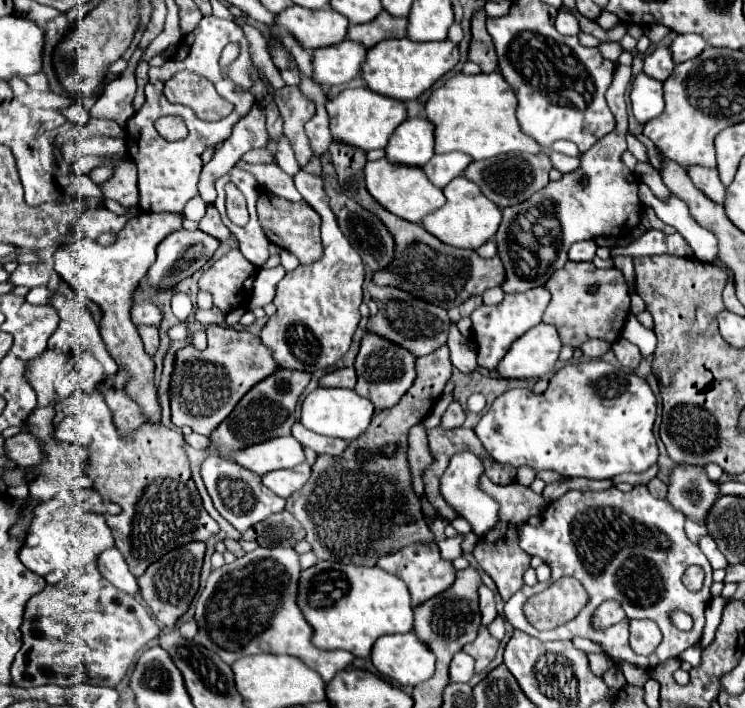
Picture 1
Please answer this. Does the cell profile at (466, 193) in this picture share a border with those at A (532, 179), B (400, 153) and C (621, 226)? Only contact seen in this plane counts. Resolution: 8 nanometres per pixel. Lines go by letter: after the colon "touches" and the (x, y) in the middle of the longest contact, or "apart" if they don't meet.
A: touches (481, 191)
B: apart
C: touches (499, 224)

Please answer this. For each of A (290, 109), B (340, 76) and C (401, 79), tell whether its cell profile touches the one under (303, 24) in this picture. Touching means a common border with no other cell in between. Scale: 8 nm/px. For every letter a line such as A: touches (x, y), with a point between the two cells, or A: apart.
A: apart
B: touches (328, 44)
C: apart

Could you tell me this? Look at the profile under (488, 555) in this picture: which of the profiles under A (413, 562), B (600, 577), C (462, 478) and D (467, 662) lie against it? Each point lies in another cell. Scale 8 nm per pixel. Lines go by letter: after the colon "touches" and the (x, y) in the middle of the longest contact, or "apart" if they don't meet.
A: apart
B: touches (519, 540)
C: touches (494, 499)
D: apart

